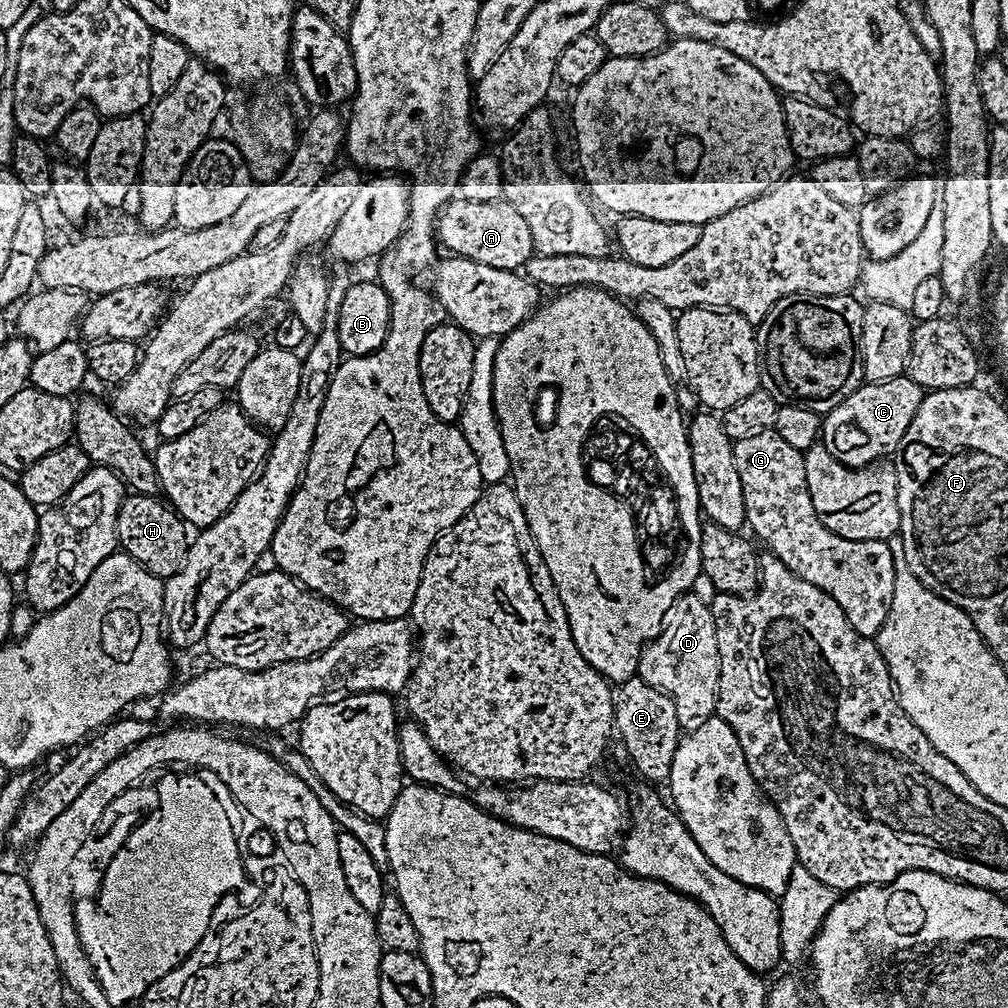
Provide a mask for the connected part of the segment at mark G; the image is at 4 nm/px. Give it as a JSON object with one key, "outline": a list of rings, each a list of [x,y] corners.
{"outline":[[[775,430],[754,434],[754,438],[742,438],[732,446],[734,466],[742,482],[742,494],[746,502],[746,524],[756,531],[755,539],[764,540],[771,555],[777,556],[794,574],[806,582],[818,586],[846,614],[850,626],[860,636],[875,637],[884,627],[890,614],[890,602],[894,598],[894,578],[896,577],[896,559],[890,554],[887,540],[847,540],[834,534],[818,518],[814,502],[810,502],[810,490],[806,486],[806,466],[804,453],[794,450]]]}

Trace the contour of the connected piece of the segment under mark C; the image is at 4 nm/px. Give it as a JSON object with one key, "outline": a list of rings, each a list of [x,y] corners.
{"outline":[[[907,374],[881,384],[861,383],[860,387],[854,390],[854,394],[847,396],[842,403],[834,406],[831,412],[823,417],[822,443],[826,446],[826,450],[830,450],[832,457],[845,464],[847,468],[864,468],[867,464],[875,464],[876,461],[885,459],[899,449],[902,434],[906,434],[925,395],[925,389],[920,388],[918,382],[914,382]]]}

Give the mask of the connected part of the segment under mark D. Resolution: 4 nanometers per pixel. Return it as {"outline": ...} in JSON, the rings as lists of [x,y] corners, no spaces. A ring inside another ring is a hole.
{"outline":[[[695,594],[679,596],[670,606],[660,635],[641,650],[638,675],[672,697],[681,729],[694,729],[713,715],[720,691],[720,655],[710,605]]]}

